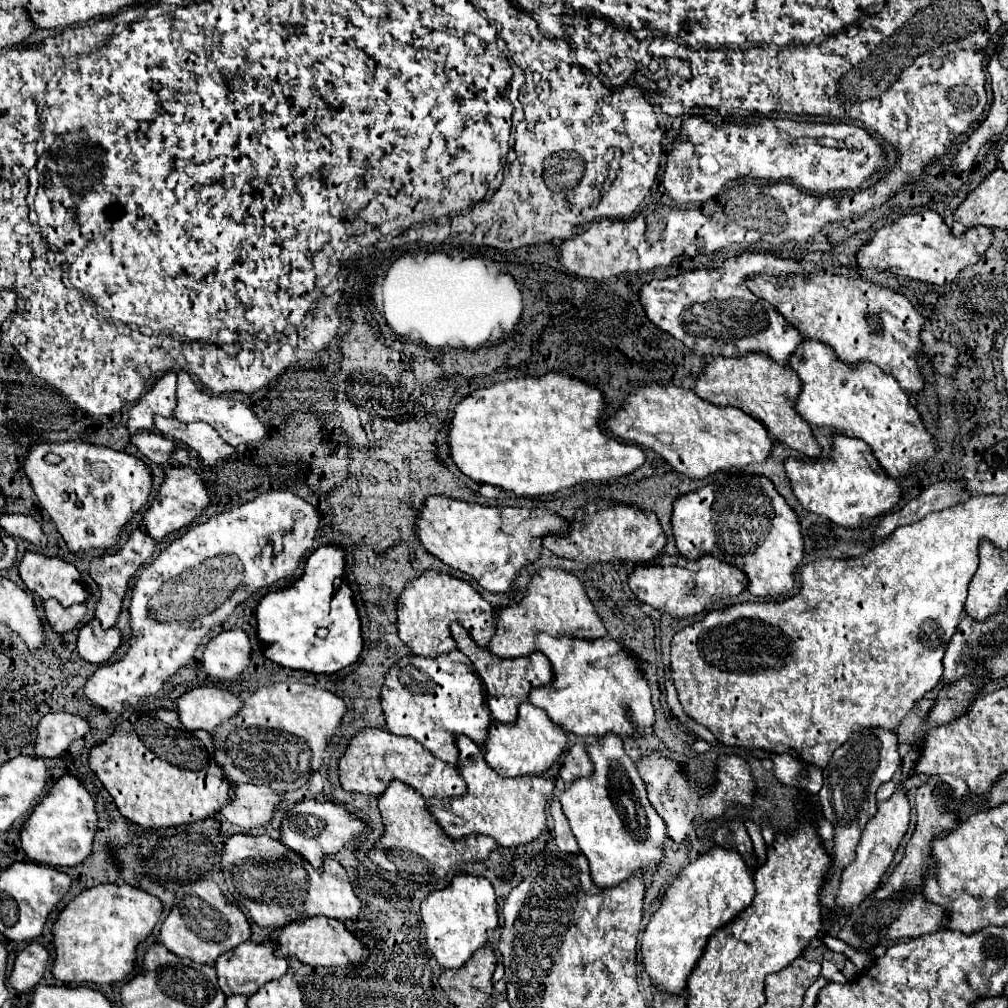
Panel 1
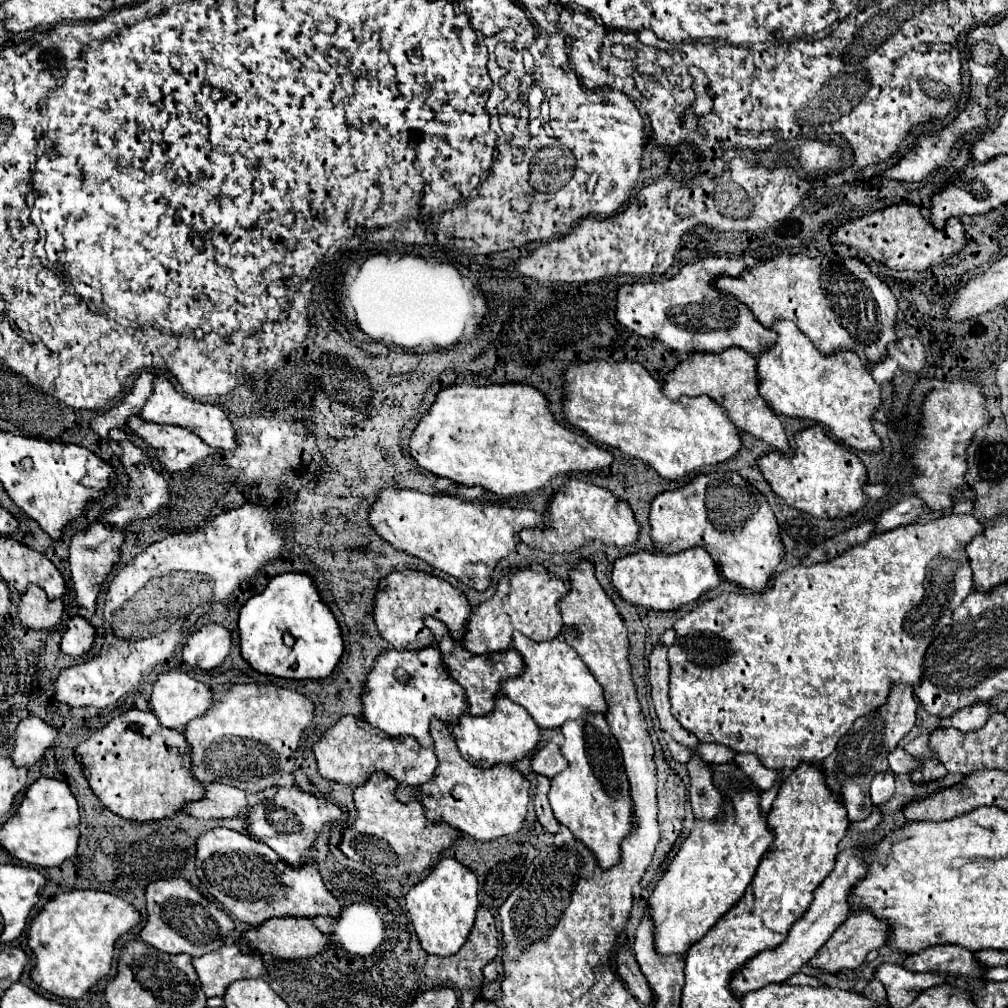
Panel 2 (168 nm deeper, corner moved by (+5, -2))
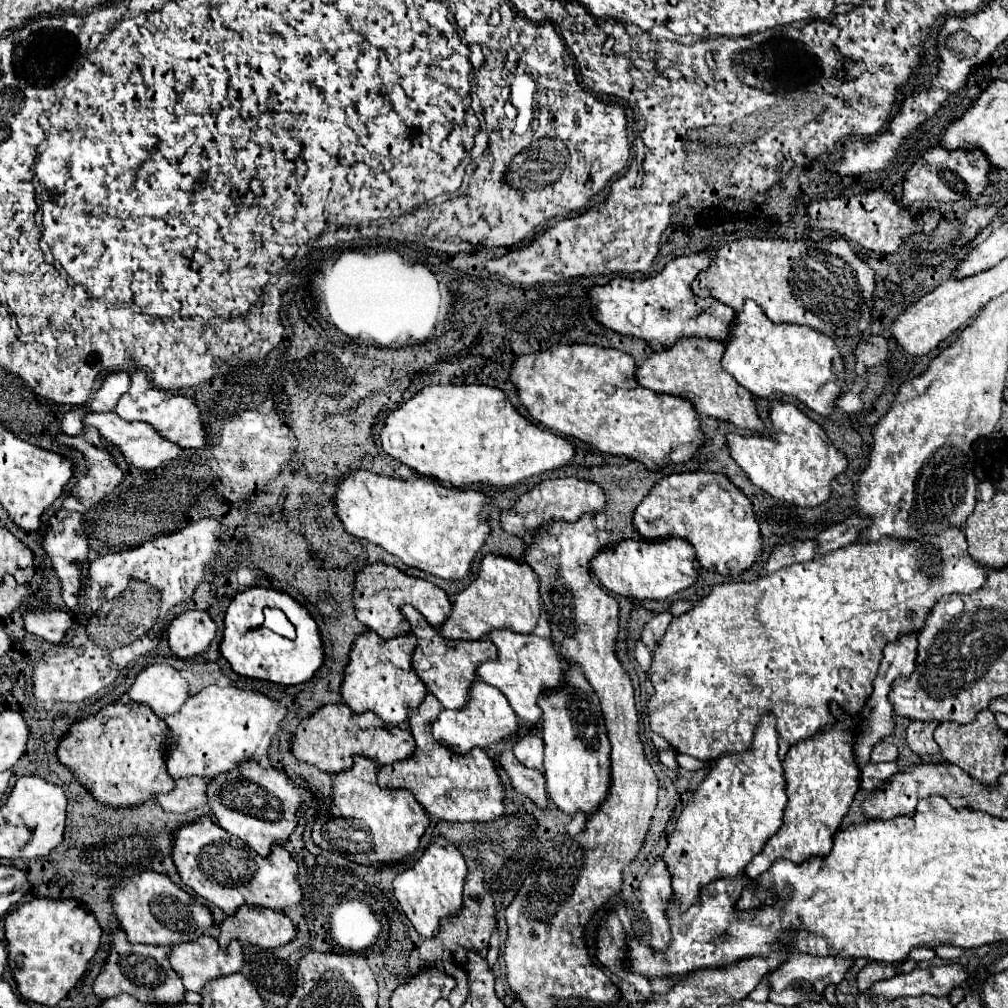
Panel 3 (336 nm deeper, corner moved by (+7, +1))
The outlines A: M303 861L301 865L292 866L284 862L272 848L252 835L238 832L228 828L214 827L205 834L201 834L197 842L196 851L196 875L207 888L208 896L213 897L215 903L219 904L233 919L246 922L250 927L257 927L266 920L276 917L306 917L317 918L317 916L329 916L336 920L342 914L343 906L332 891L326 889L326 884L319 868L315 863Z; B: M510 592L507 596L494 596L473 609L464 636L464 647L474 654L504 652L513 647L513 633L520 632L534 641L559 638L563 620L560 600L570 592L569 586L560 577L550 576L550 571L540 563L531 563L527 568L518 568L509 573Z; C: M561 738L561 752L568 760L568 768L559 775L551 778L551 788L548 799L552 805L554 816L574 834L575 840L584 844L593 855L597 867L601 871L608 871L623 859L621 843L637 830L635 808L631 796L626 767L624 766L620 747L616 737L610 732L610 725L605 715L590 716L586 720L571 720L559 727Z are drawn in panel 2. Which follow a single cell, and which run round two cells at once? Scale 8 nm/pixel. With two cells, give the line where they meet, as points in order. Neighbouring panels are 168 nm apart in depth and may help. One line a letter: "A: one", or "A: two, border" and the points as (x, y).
A: one
B: one
C: one

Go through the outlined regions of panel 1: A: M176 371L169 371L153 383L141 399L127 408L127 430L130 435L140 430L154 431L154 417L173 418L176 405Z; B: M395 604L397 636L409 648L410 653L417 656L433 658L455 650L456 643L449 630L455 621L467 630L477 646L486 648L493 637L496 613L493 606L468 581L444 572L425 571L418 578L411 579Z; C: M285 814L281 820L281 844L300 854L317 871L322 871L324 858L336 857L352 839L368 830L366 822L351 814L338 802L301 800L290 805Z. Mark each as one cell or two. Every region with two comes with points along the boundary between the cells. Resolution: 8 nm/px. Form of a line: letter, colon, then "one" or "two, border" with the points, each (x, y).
A: one
B: one
C: one

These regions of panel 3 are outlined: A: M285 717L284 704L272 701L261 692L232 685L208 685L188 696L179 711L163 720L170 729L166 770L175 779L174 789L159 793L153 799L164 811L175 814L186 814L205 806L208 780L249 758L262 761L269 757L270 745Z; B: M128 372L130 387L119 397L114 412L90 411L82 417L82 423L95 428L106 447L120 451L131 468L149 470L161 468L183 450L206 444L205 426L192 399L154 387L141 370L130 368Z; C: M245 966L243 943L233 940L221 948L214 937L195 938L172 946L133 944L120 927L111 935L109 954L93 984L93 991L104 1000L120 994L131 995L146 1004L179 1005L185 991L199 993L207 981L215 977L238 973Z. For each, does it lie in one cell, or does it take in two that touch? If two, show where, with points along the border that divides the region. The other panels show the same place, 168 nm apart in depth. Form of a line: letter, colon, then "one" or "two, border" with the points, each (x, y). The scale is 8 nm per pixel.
A: two, border (175, 780), (180, 777), (196, 775), (202, 776), (207, 781)
B: two, border (114, 412), (128, 421), (146, 422), (164, 439), (183, 449)
C: two, border (171, 946), (166, 954), (166, 959), (170, 967), (181, 978), (185, 990)

